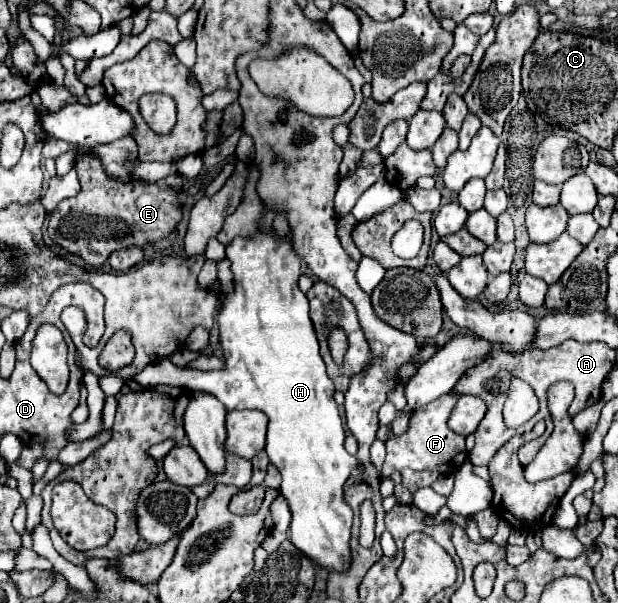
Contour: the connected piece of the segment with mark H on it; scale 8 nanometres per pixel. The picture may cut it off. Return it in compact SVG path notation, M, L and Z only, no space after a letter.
M258 231L258 235L252 235L250 239L234 239L234 243L228 243L226 247L226 257L230 259L230 271L232 271L232 277L234 277L234 291L224 295L222 297L222 307L218 311L218 329L220 329L220 347L222 347L222 355L224 355L224 367L220 371L194 371L194 369L182 369L182 367L176 367L170 359L160 359L158 363L150 363L144 367L144 371L140 371L138 375L130 377L130 379L122 379L120 375L108 375L108 377L102 377L100 379L100 387L106 395L118 395L126 385L128 381L134 381L138 383L142 389L144 387L156 387L158 383L174 383L174 387L186 387L190 391L210 391L214 397L218 397L228 411L232 409L258 409L262 413L266 413L268 417L268 439L266 439L266 453L270 457L270 461L280 469L282 473L282 485L280 485L280 493L282 497L288 501L290 505L290 511L292 511L292 523L290 523L290 541L302 551L306 553L316 565L324 567L324 569L330 569L330 571L344 571L350 567L350 547L348 547L348 541L350 541L350 527L352 527L352 509L342 501L342 485L344 481L352 475L354 467L358 467L358 457L350 455L346 449L344 449L344 427L342 427L342 419L338 415L338 405L334 401L334 385L330 381L330 377L326 375L326 367L324 367L324 361L318 353L318 341L316 341L316 333L314 333L314 325L310 321L310 315L308 315L308 299L306 295L298 289L298 277L300 277L300 257L298 253L294 251L294 245L292 245L292 235L288 237L278 237L272 233L262 233Z

